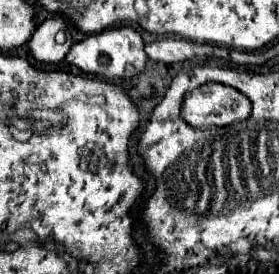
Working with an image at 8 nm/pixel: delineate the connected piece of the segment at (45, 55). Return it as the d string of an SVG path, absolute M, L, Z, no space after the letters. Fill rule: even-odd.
M62 17L46 19L42 25L36 27L32 39L28 41L30 55L38 63L60 63L66 57L70 47L72 47L70 29L68 29L68 25L66 25L66 21ZM58 31L66 31L66 41L64 43L56 41Z

